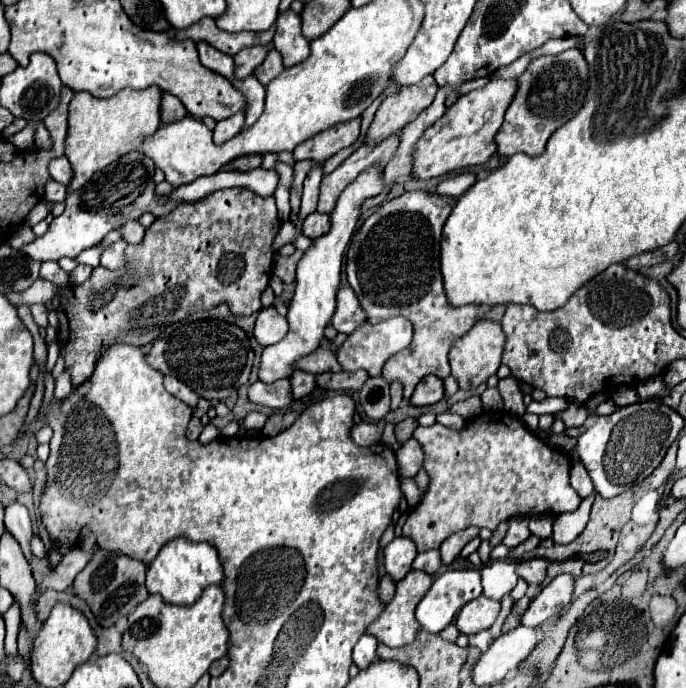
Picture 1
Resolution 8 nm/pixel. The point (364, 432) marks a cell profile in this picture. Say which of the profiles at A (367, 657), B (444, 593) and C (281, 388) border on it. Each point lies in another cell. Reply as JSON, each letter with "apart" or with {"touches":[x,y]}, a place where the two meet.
{"A":"apart","B":"apart","C":"apart"}

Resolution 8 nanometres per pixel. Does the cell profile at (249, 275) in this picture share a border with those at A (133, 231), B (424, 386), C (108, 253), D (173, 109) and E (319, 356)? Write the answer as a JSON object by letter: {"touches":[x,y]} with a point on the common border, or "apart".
{"A":{"touches":[140,241]},"B":"apart","C":{"touches":[110,269]},"D":"apart","E":"apart"}

